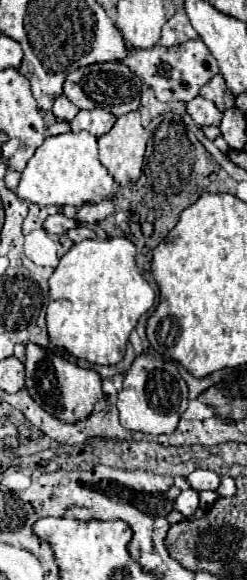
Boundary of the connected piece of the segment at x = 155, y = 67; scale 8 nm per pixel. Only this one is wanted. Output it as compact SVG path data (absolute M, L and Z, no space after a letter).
M191 40L171 48L157 44L149 50L137 50L127 44L127 56L115 62L123 62L145 86L149 86L155 92L155 98L159 102L171 102L171 100L189 102L199 94L201 86L207 84L219 72L213 54L207 50L207 46L201 40Z

